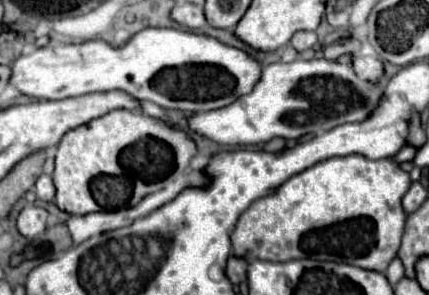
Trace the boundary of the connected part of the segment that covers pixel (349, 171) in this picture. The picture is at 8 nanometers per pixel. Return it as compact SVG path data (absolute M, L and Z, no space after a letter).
M360 154L328 158L322 160L290 180L280 184L272 194L266 194L250 204L250 208L240 216L236 230L230 236L232 252L236 258L258 258L270 262L286 262L294 258L314 258L314 260L334 260L354 264L366 270L384 272L390 260L400 248L400 238L406 222L402 210L402 196L410 188L408 172L400 170L390 158L368 160Z

